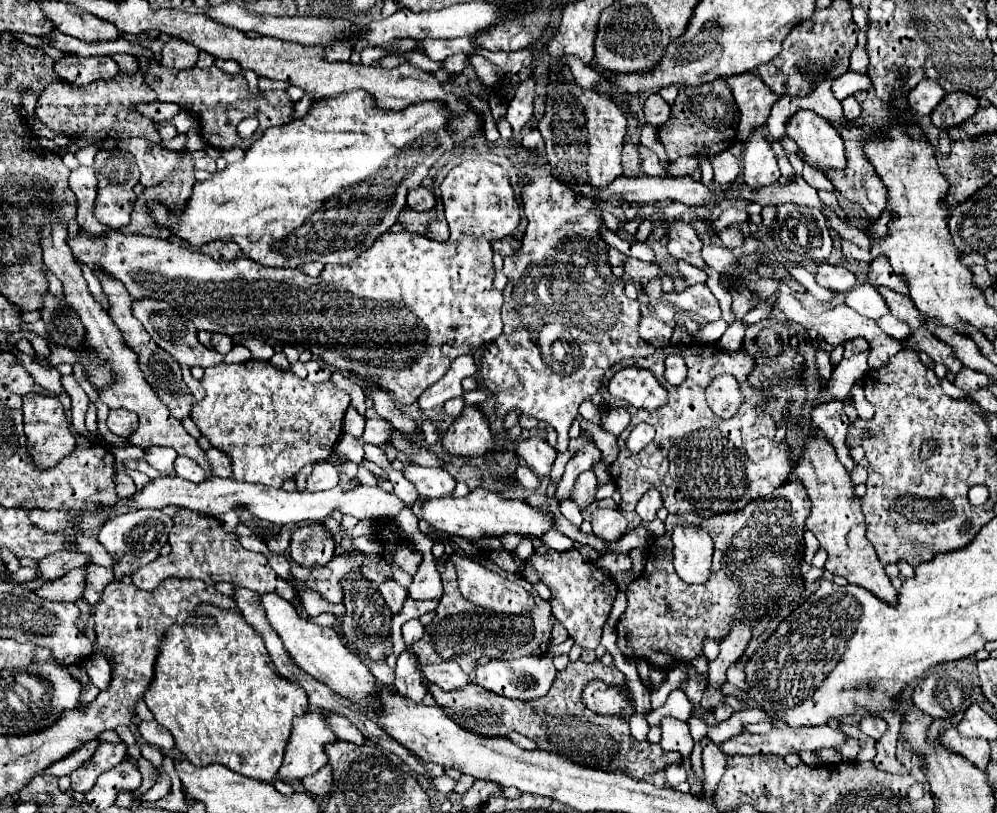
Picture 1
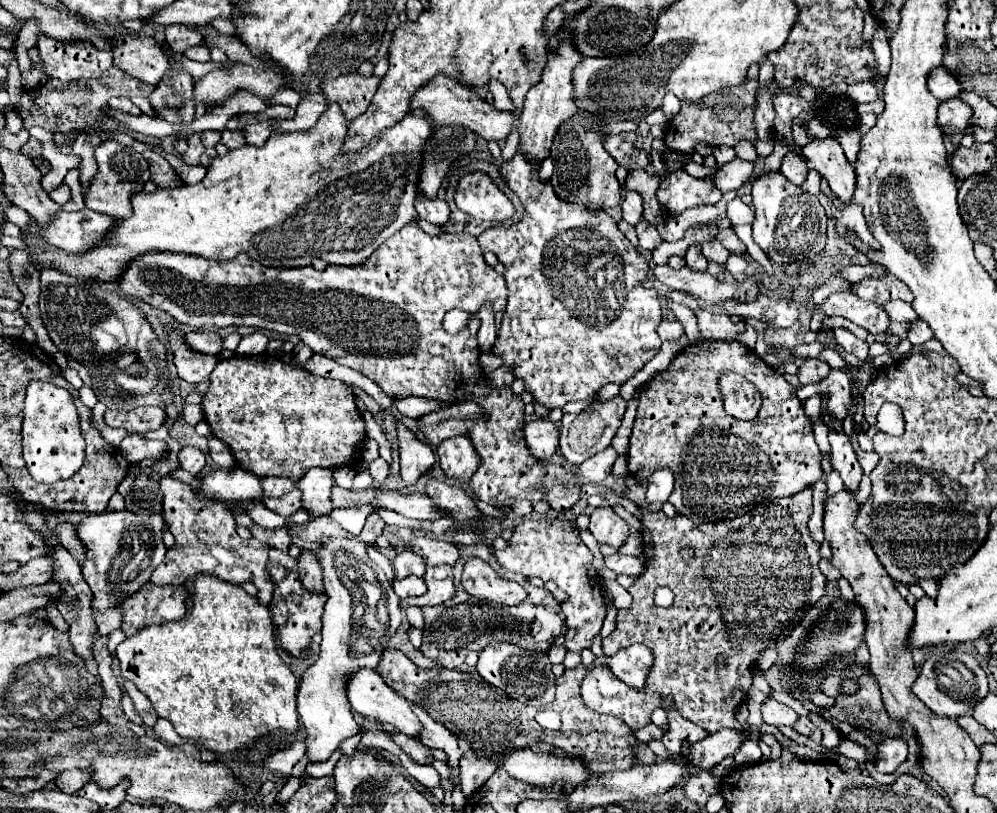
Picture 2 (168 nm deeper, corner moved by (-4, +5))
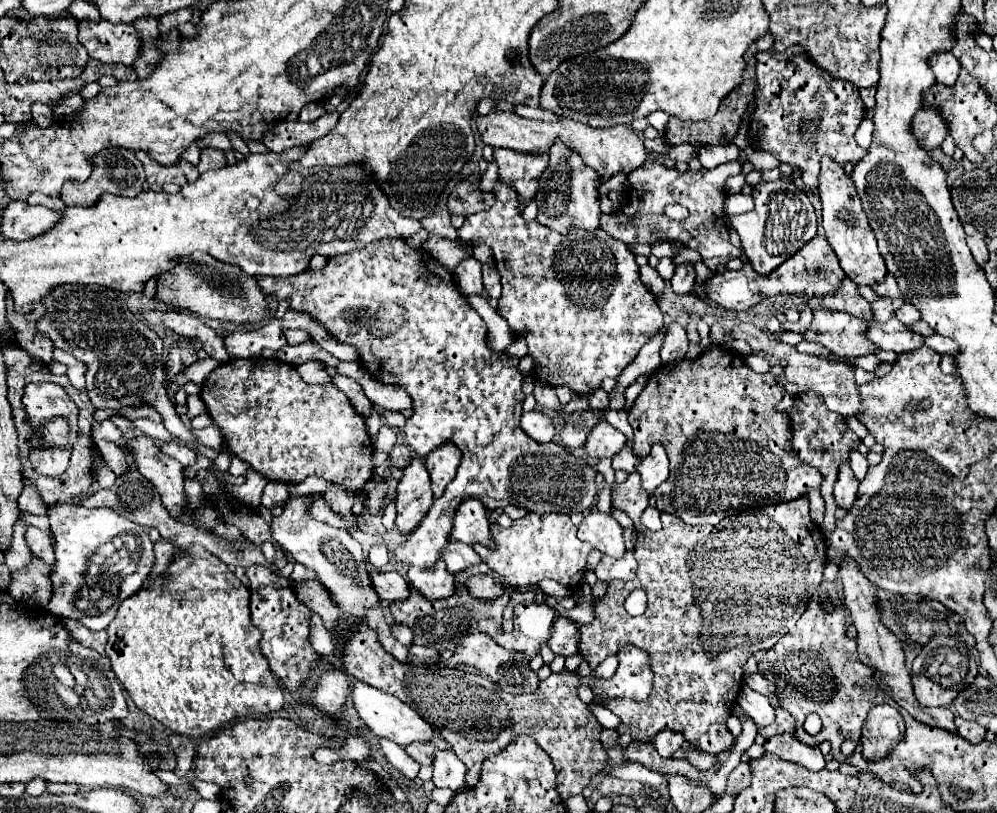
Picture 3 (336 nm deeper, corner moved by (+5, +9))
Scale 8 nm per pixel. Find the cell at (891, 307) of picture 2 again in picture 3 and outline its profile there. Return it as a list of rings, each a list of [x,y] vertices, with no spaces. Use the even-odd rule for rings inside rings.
[[[905,303],[899,311],[897,311],[897,315],[895,315],[903,325],[907,325],[907,327],[911,327],[913,323],[917,323],[921,317],[919,317],[919,311],[911,305],[911,303]]]

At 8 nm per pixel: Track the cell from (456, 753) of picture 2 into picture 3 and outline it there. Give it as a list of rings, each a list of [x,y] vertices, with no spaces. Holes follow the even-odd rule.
[[[437,751],[433,761],[433,781],[437,787],[459,789],[465,785],[465,765],[453,751]]]

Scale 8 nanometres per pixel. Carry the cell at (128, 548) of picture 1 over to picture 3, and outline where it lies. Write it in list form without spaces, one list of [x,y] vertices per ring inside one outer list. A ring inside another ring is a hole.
[[[55,503],[47,507],[47,517],[51,521],[51,531],[55,539],[55,567],[49,573],[53,595],[47,603],[47,609],[57,617],[75,619],[91,631],[101,631],[107,627],[107,623],[111,623],[111,617],[115,617],[121,601],[125,597],[131,597],[131,593],[137,593],[149,577],[151,567],[155,563],[153,543],[149,541],[149,535],[141,525],[135,525],[125,517],[119,517],[111,509],[85,509],[71,503]],[[81,589],[89,589],[89,601],[93,605],[89,611],[77,611],[75,607]]]

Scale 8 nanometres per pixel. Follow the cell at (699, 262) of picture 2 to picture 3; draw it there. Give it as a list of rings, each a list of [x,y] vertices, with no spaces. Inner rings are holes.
[[[679,265],[675,269],[675,275],[671,279],[671,289],[673,293],[677,295],[685,295],[693,289],[693,283],[695,283],[695,271],[693,271],[693,265]]]

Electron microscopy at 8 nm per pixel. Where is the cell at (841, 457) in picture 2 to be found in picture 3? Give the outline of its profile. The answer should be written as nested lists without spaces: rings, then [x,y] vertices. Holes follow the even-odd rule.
[[[843,463],[841,469],[839,469],[839,479],[835,483],[835,501],[837,501],[837,507],[849,511],[851,505],[855,503],[857,487],[859,487],[859,481],[853,475],[849,463]]]

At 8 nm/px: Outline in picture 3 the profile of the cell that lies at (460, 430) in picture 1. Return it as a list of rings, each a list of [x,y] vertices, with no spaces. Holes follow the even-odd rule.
[[[441,445],[439,449],[431,451],[425,457],[425,469],[429,471],[431,489],[433,489],[435,499],[443,495],[445,487],[455,477],[459,461],[461,461],[461,455],[455,445]]]

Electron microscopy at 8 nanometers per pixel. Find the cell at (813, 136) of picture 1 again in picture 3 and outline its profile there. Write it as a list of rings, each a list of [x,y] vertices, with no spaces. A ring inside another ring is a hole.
[[[831,157],[821,159],[821,175],[819,175],[819,195],[823,203],[823,229],[825,235],[835,249],[839,263],[847,277],[855,281],[857,285],[869,285],[881,283],[887,275],[887,267],[883,263],[883,257],[877,249],[875,233],[869,225],[869,219],[861,207],[861,201],[857,197],[857,189],[853,181],[845,175],[843,167],[837,165]]]

